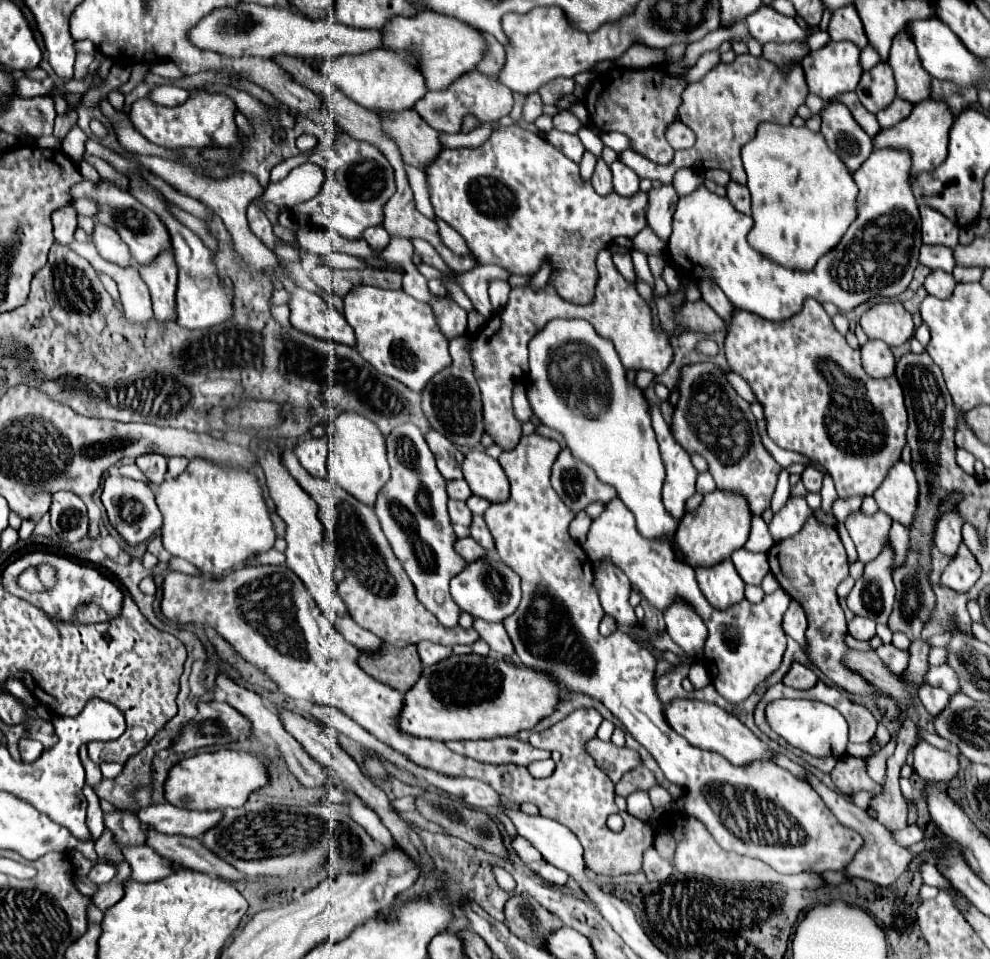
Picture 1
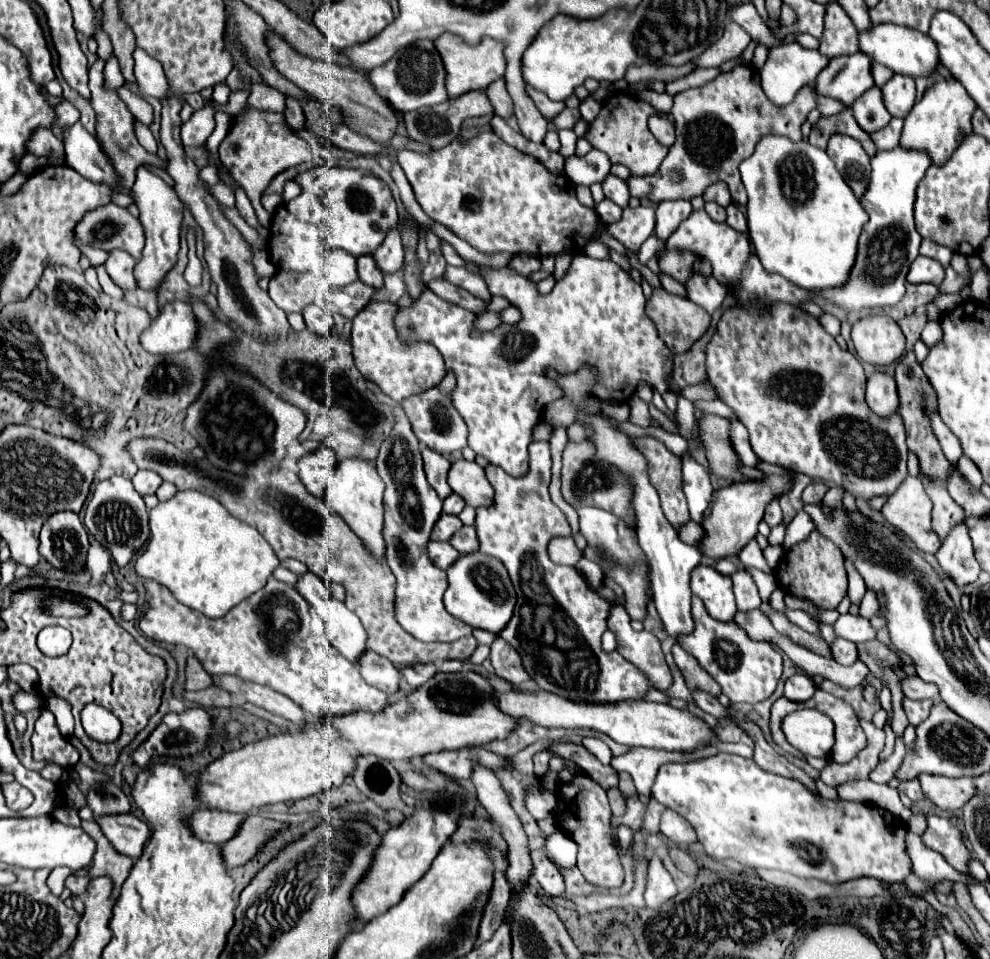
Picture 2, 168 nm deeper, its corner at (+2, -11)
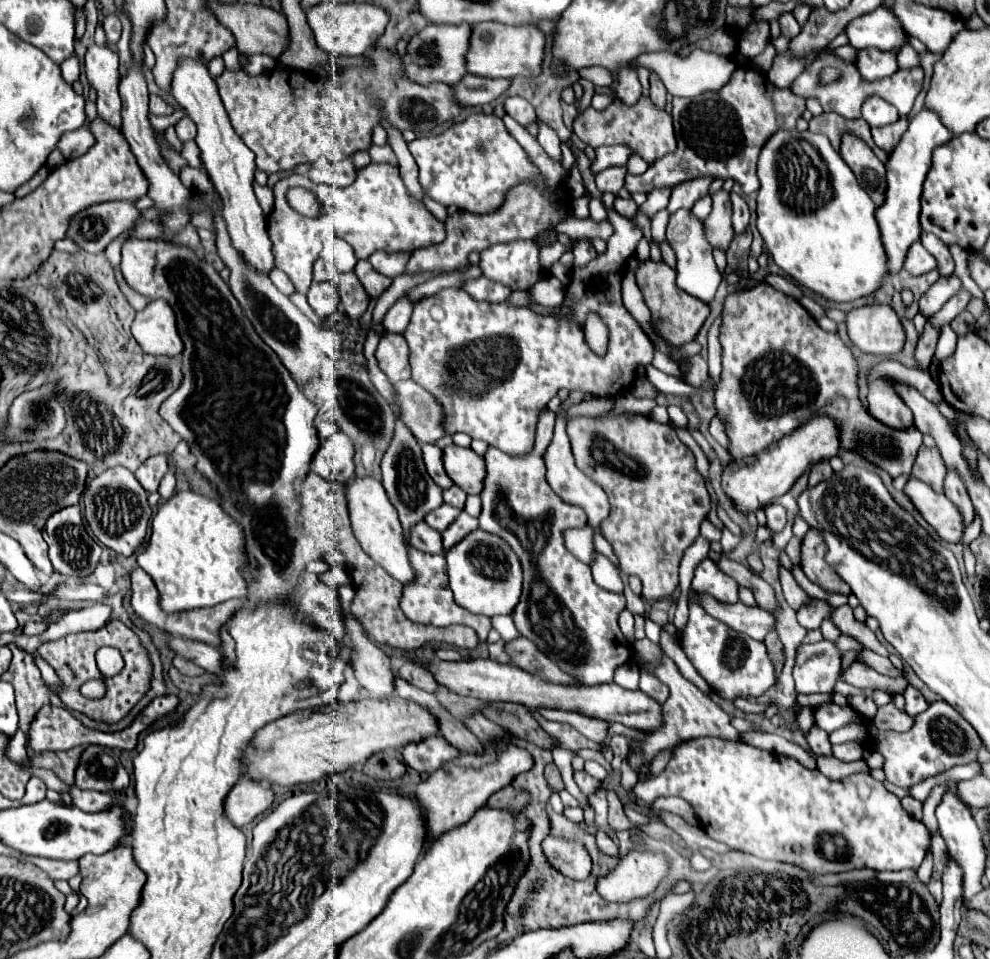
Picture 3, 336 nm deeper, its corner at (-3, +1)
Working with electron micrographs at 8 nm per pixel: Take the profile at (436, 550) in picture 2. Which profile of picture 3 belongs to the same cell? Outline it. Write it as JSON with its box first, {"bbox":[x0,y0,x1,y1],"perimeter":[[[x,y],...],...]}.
{"bbox":[410,522,444,554],"perimeter":[[[420,522],[410,528],[410,546],[420,550],[420,552],[430,552],[430,554],[444,554],[444,548],[440,544],[440,534],[428,524]]]}

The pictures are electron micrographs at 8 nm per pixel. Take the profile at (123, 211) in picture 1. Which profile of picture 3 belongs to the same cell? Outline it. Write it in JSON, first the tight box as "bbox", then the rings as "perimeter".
{"bbox":[66,202,138,254],"perimeter":[[[132,202],[92,204],[70,218],[66,236],[84,252],[100,254],[116,236],[128,230],[136,218],[138,210]]]}

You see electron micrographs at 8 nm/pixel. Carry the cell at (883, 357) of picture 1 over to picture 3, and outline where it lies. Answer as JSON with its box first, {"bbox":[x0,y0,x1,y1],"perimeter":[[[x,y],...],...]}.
{"bbox":[868,378,914,430],"perimeter":[[[878,378],[870,384],[868,404],[870,414],[888,428],[906,430],[914,426],[912,412],[908,412],[908,406],[892,392],[892,384],[886,378]]]}

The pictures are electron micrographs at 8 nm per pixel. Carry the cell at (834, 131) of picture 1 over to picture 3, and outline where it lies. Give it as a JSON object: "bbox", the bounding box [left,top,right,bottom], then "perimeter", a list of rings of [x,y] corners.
{"bbox":[840,136,886,206],"perimeter":[[[844,136],[840,154],[874,204],[882,206],[886,198],[886,168],[880,164],[874,152],[864,142],[856,140],[856,136]]]}

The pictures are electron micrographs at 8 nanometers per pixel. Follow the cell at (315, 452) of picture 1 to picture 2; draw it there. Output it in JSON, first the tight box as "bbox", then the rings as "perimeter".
{"bbox":[297,446,337,498],"perimeter":[[[321,446],[319,450],[303,456],[297,462],[299,478],[313,496],[323,498],[323,492],[327,490],[327,480],[331,480],[331,472],[335,472],[335,464],[337,456],[335,450],[329,446]]]}

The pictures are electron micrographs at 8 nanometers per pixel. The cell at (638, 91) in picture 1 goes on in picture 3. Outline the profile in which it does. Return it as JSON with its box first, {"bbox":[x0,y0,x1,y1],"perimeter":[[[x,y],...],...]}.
{"bbox":[574,96,676,162],"perimeter":[[[642,96],[634,106],[624,106],[622,102],[614,100],[606,110],[598,112],[592,106],[586,108],[574,120],[574,134],[592,148],[600,146],[614,146],[614,144],[628,144],[634,154],[642,156],[646,162],[656,162],[658,158],[676,150],[676,138],[672,128],[672,116],[664,114],[664,110],[656,108],[648,96]]]}

